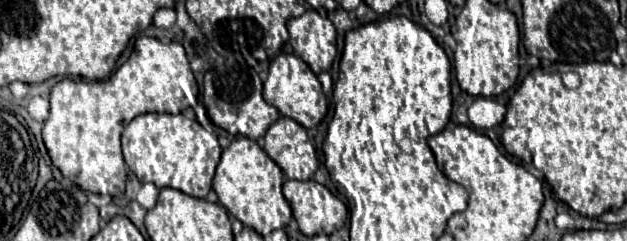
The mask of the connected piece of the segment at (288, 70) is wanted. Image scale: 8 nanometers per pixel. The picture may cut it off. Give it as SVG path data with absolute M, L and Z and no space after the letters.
M280 54L270 62L270 74L264 82L264 100L278 108L282 116L296 120L304 128L314 128L326 116L328 110L328 100L316 74L294 54Z

